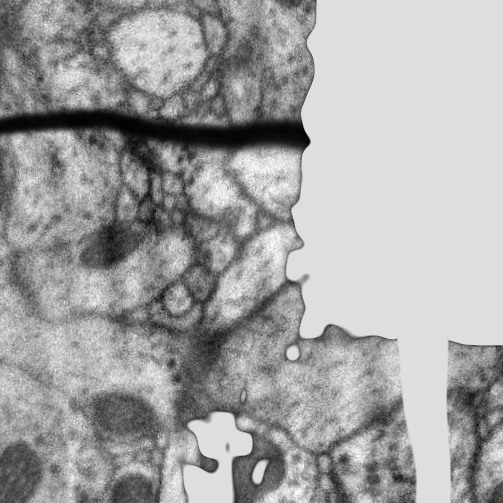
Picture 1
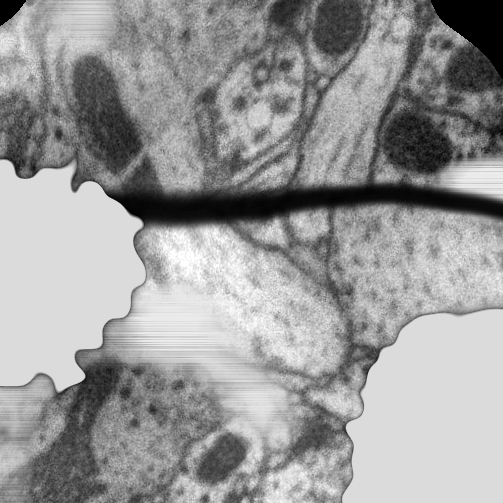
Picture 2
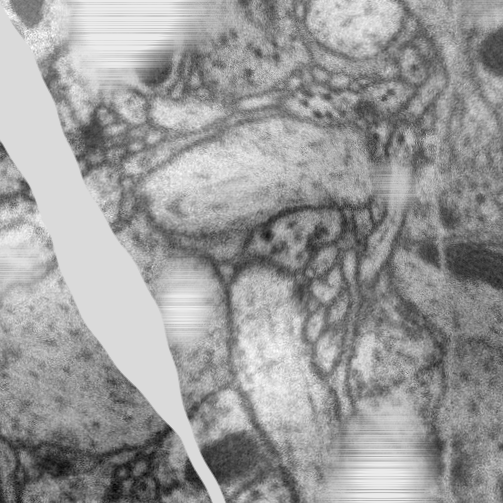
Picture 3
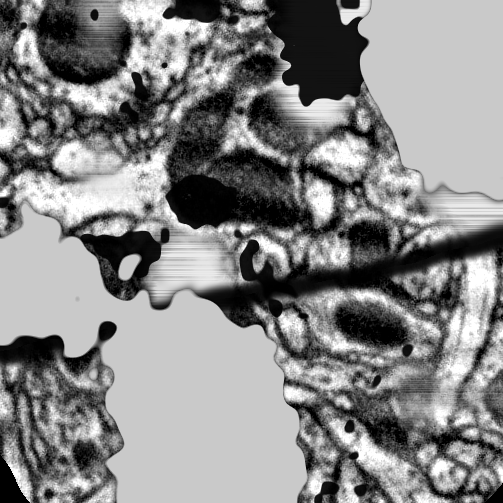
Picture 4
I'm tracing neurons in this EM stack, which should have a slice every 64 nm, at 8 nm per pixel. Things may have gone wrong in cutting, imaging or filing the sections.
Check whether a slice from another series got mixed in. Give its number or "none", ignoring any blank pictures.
4

